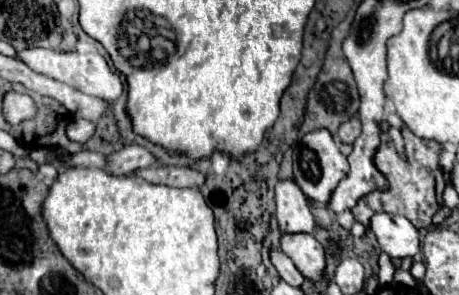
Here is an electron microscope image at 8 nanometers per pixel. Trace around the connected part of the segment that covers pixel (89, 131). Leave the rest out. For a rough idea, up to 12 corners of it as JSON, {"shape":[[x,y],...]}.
{"shape":[[72,120],[66,136],[86,144],[96,126],[90,120]]}

